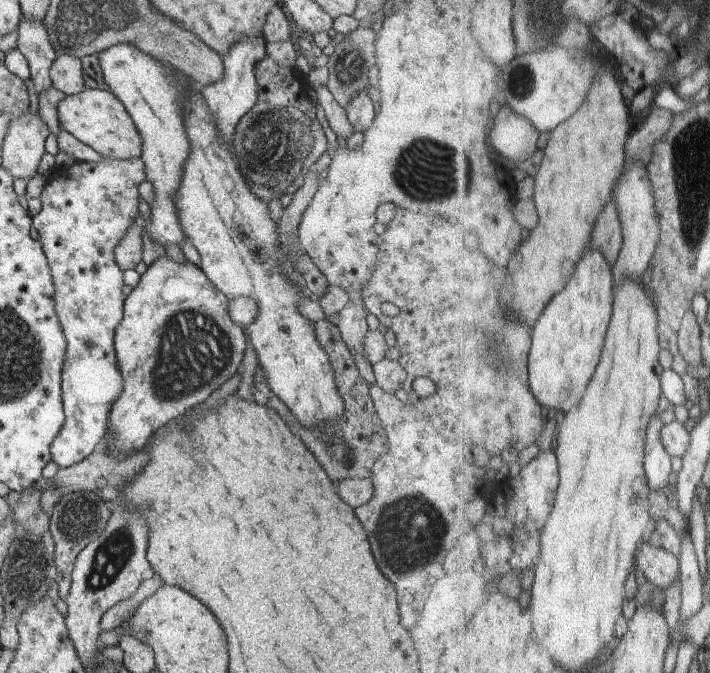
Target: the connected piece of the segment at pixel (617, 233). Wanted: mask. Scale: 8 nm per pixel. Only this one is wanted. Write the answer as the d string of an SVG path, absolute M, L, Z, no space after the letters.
M616 200L601 214L597 231L590 246L592 251L603 252L616 268L625 245L625 226Z

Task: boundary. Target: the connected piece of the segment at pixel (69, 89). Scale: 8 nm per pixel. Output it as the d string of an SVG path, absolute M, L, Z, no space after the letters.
M60 55L54 59L49 75L55 89L65 95L75 95L86 88L81 59L70 55Z

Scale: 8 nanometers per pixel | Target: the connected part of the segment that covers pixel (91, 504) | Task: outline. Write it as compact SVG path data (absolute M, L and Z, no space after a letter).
M74 491L66 493L53 506L49 516L49 529L55 544L56 582L58 583L59 598L65 600L71 583L71 572L80 551L90 544L108 524L114 508L114 501L106 500L93 492Z

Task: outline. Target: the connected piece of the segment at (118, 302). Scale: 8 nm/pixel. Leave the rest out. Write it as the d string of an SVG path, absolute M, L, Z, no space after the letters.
M102 157L97 162L75 161L68 168L56 168L53 180L45 183L40 194L41 209L31 217L32 226L39 234L44 256L53 280L55 311L66 339L65 359L61 370L61 397L65 421L51 444L52 461L60 467L69 467L88 456L94 446L106 436L109 414L115 400L121 395L123 376L114 348L116 327L123 319L123 270L116 264L114 249L140 216L138 212L138 185L144 182L143 158L117 159Z

